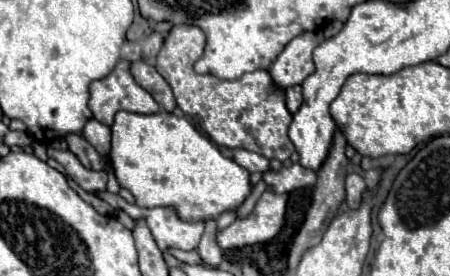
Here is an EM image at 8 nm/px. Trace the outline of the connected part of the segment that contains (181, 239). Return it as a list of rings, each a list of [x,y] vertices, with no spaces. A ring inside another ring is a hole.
[[[100,191],[94,193],[98,199],[110,203],[114,209],[126,211],[132,219],[144,217],[148,221],[148,227],[158,243],[158,247],[164,251],[168,247],[192,251],[198,247],[198,241],[204,233],[204,221],[182,221],[172,207],[154,207],[154,209],[142,209],[138,205],[126,203],[120,195]]]

